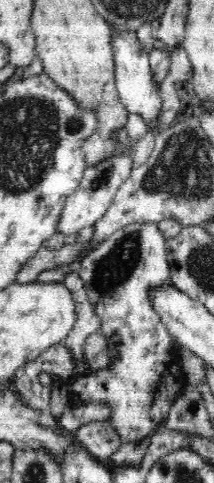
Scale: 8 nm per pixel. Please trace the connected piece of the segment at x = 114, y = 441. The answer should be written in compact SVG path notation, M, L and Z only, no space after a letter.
M91 421L81 425L75 432L76 441L98 461L111 457L122 441L108 421Z

